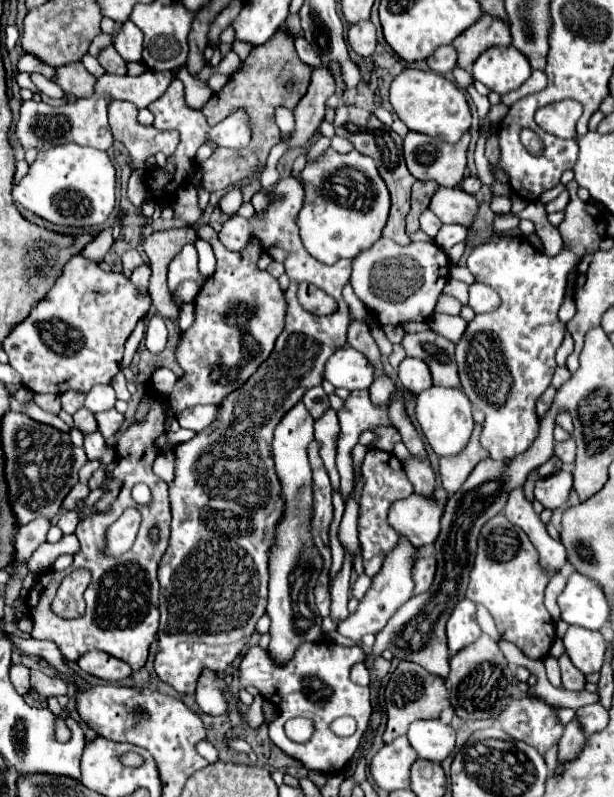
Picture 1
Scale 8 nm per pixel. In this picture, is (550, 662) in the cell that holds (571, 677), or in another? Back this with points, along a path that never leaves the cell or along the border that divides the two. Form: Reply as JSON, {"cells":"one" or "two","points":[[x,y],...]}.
{"cells":"two","points":[[557,658],[558,665],[561,671],[561,680],[563,683],[563,688]]}

